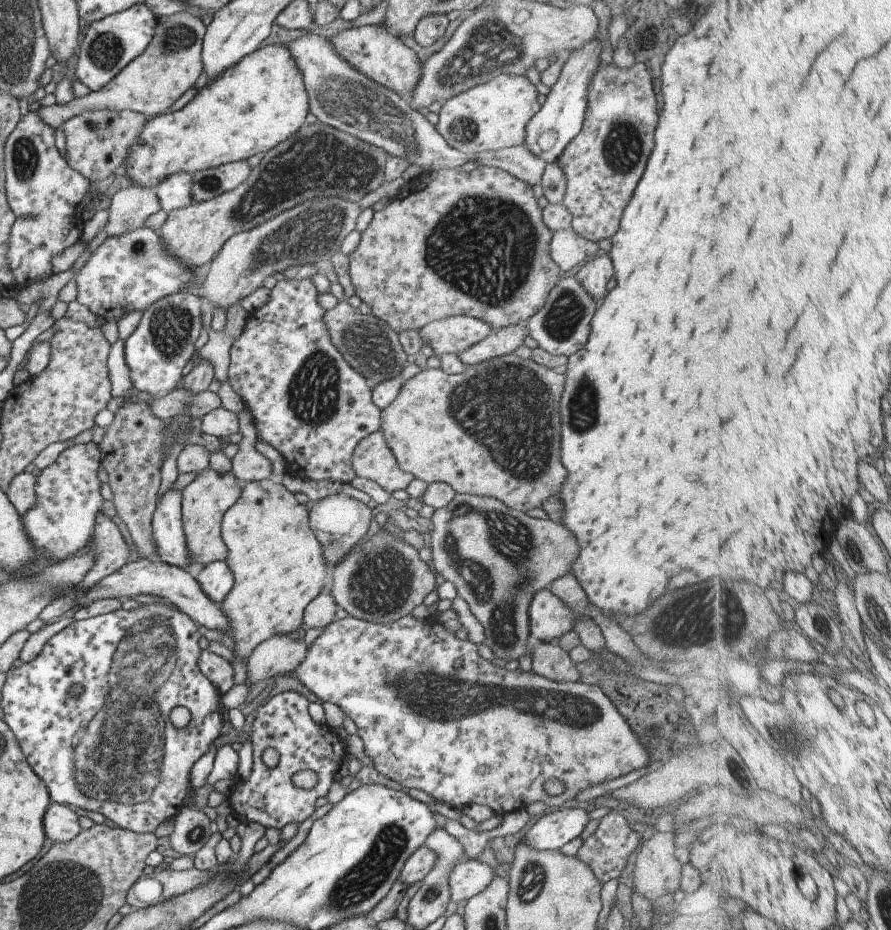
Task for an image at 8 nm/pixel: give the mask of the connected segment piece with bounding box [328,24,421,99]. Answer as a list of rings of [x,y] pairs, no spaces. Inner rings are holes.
[[[364,25],[358,28],[345,28],[328,38],[333,50],[359,74],[391,90],[406,99],[417,86],[421,76],[421,64],[415,52],[404,46],[396,35],[387,32],[384,26]]]

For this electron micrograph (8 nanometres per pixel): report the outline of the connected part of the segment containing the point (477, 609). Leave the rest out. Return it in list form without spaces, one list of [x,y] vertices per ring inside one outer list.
[[[456,493],[453,496],[453,500],[441,508],[437,508],[433,511],[429,519],[431,530],[430,530],[430,551],[431,551],[431,562],[435,572],[451,582],[456,590],[457,597],[462,598],[471,610],[471,614],[475,617],[475,620],[483,627],[484,638],[483,644],[487,646],[494,655],[495,659],[503,660],[507,662],[506,667],[516,668],[517,660],[527,651],[525,643],[529,637],[529,616],[528,606],[530,600],[541,588],[547,588],[553,580],[557,580],[559,576],[563,576],[565,572],[571,571],[571,564],[573,564],[573,558],[577,558],[577,540],[573,538],[573,534],[569,534],[569,530],[565,530],[565,526],[561,526],[561,523],[552,522],[551,520],[536,519],[527,516],[524,512],[515,511],[508,506],[505,506],[501,501],[495,500],[495,498],[483,496],[473,496],[469,494]]]

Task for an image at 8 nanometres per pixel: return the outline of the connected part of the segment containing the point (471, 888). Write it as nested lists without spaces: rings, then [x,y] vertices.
[[[475,860],[463,861],[447,876],[447,886],[450,890],[450,900],[453,902],[463,902],[469,900],[471,896],[479,894],[493,878],[495,869],[487,864],[476,862]]]

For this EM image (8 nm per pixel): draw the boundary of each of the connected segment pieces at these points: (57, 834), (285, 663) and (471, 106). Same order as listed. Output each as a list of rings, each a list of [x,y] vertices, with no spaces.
[[[51,802],[43,815],[42,825],[45,838],[58,843],[75,837],[83,822],[64,804]]]
[[[289,634],[267,638],[249,655],[245,684],[259,684],[275,674],[293,672],[304,659],[306,647],[303,641],[293,640]]]
[[[498,74],[441,103],[435,125],[447,144],[474,158],[480,152],[497,152],[502,148],[523,145],[525,126],[540,108],[538,93],[523,75]]]

